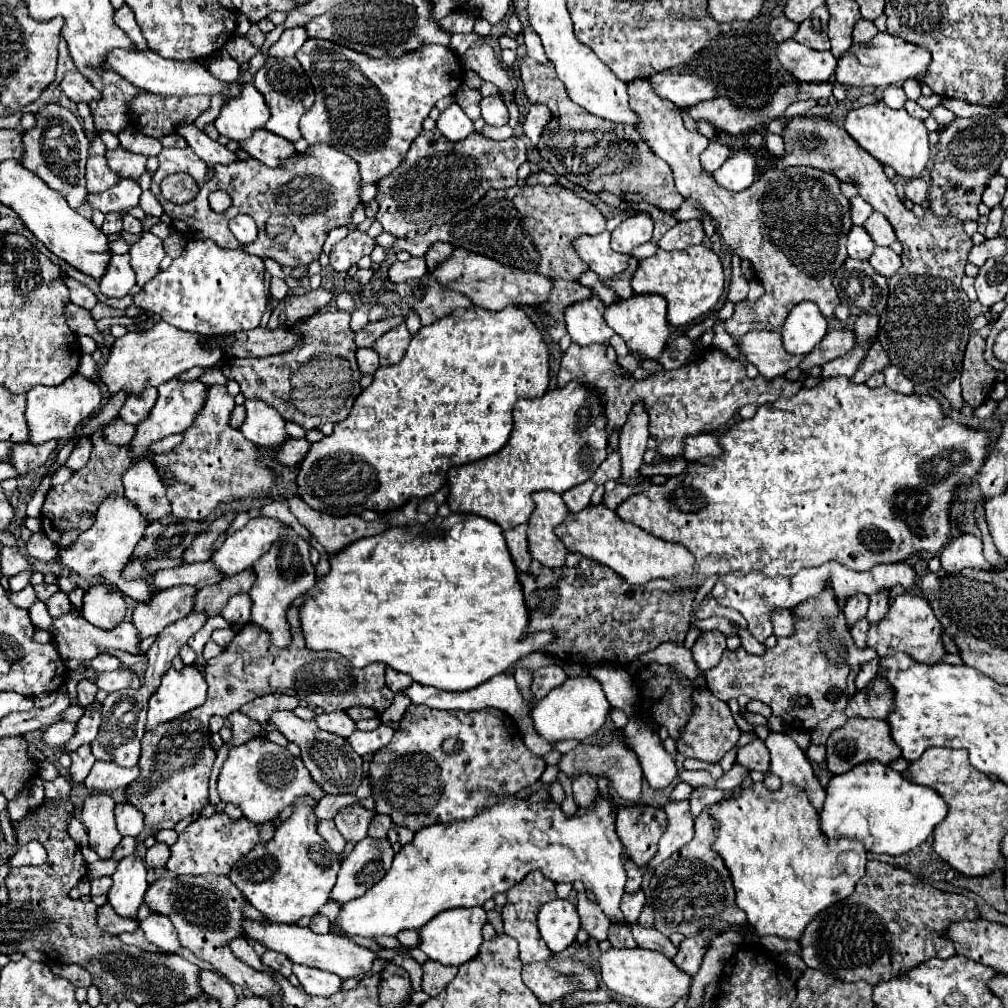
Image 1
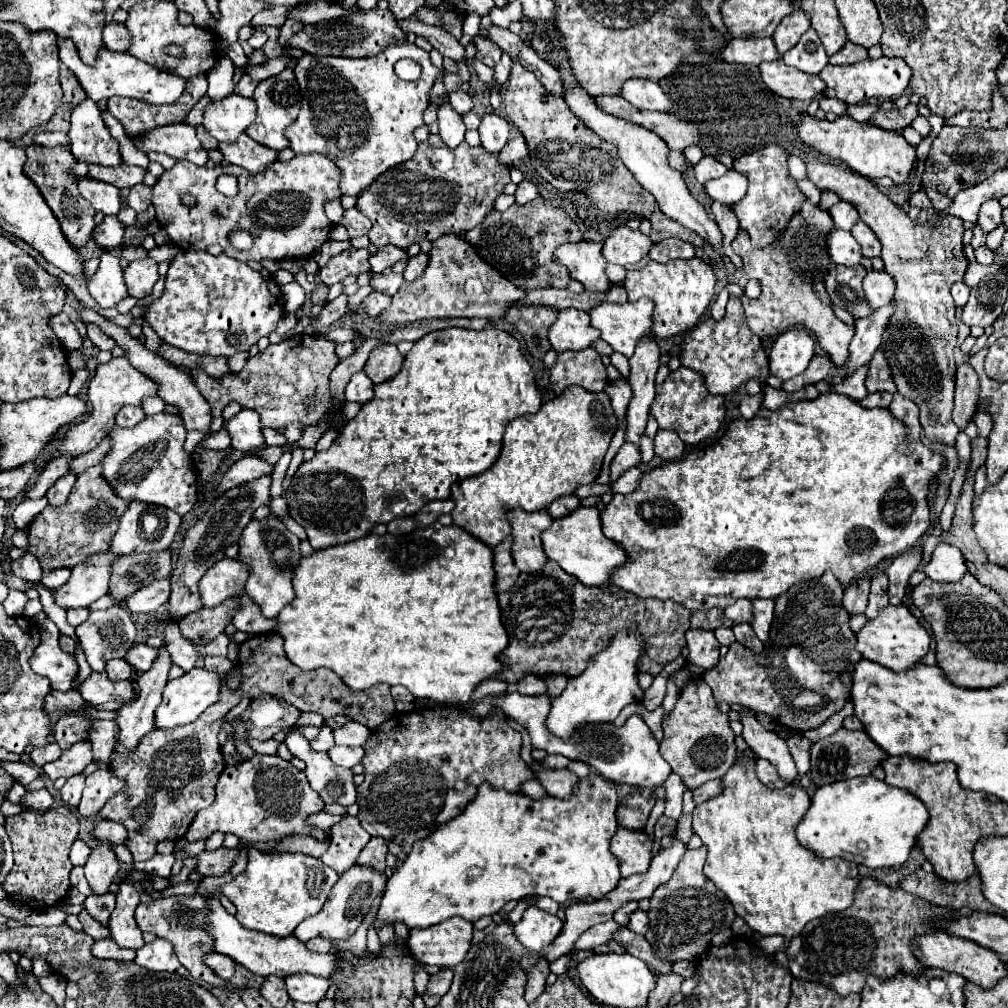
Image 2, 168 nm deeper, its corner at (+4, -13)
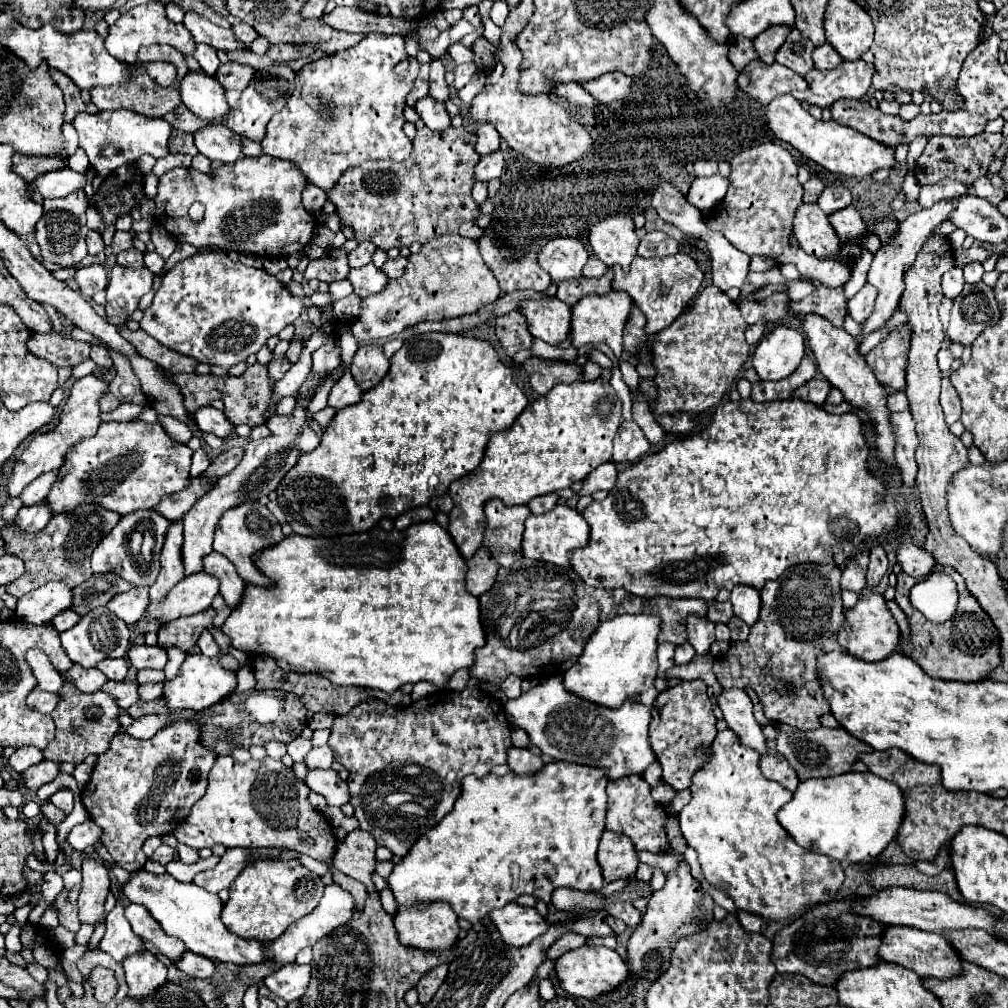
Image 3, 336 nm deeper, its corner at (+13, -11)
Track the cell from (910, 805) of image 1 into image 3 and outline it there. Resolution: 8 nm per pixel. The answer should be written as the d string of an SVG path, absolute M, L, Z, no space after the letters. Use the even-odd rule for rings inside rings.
M846 772L830 778L800 782L794 798L778 812L778 822L794 842L810 852L838 862L870 862L896 838L904 820L906 798L902 790L872 772Z

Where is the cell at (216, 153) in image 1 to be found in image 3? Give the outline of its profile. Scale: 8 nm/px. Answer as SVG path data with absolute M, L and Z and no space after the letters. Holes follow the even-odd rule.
M108 110L98 114L78 112L72 120L78 132L80 148L88 154L90 164L104 176L122 164L136 162L142 154L152 154L154 158L164 158L170 154L170 124L164 118L146 118L130 110Z

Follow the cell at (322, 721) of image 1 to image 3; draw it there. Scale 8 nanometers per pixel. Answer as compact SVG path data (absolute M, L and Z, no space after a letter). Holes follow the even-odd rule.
M296 738L294 742L288 744L288 754L292 756L294 762L304 762L306 754L312 750L312 740L306 740L306 738Z

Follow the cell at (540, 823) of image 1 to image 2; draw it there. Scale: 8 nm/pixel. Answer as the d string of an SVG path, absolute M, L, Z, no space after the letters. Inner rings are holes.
M595 772L587 778L579 778L573 796L567 800L551 796L533 800L521 792L483 784L475 800L471 800L455 820L441 824L427 840L419 840L407 860L393 872L387 880L385 896L373 926L381 928L385 922L403 922L409 928L427 928L453 916L475 922L483 916L497 914L509 900L521 900L531 894L549 896L559 904L587 897L603 898L621 880L619 864L609 852L609 842L619 828L615 822L617 804L615 784Z

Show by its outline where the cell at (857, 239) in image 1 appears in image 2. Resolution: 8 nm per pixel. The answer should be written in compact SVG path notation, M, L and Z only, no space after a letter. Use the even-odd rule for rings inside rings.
M833 228L827 234L827 254L831 256L831 260L835 264L859 264L861 260L861 252L859 252L859 244L855 244L855 238L851 236L851 232Z

